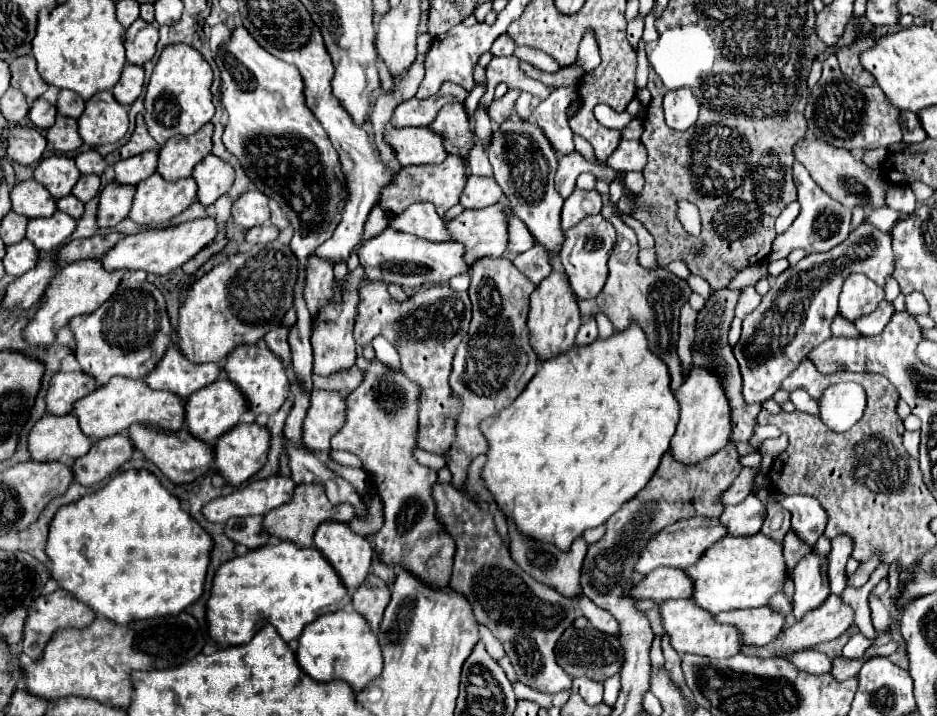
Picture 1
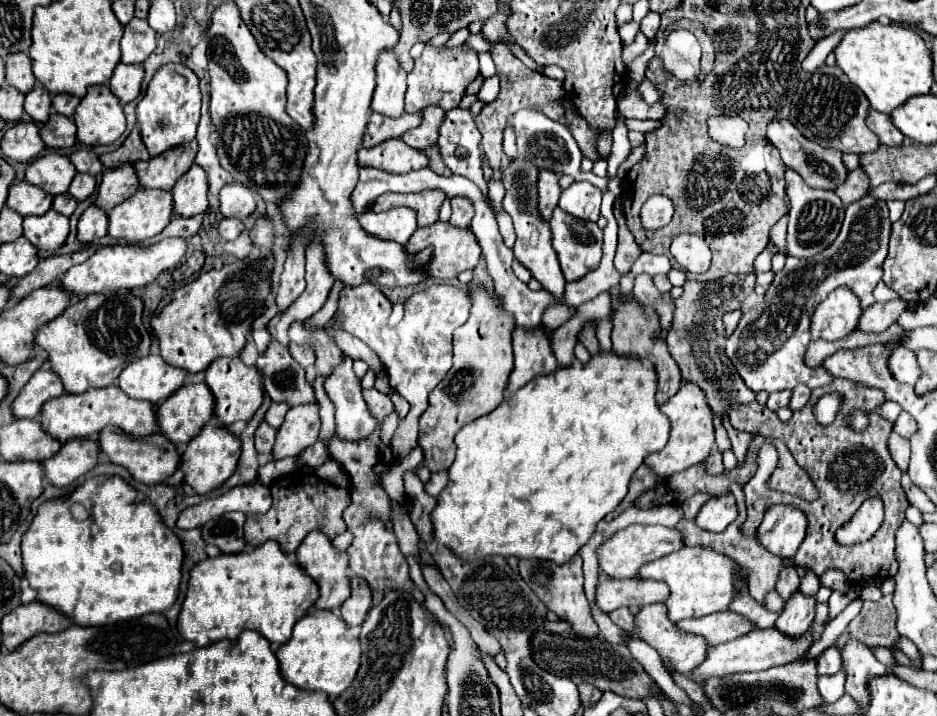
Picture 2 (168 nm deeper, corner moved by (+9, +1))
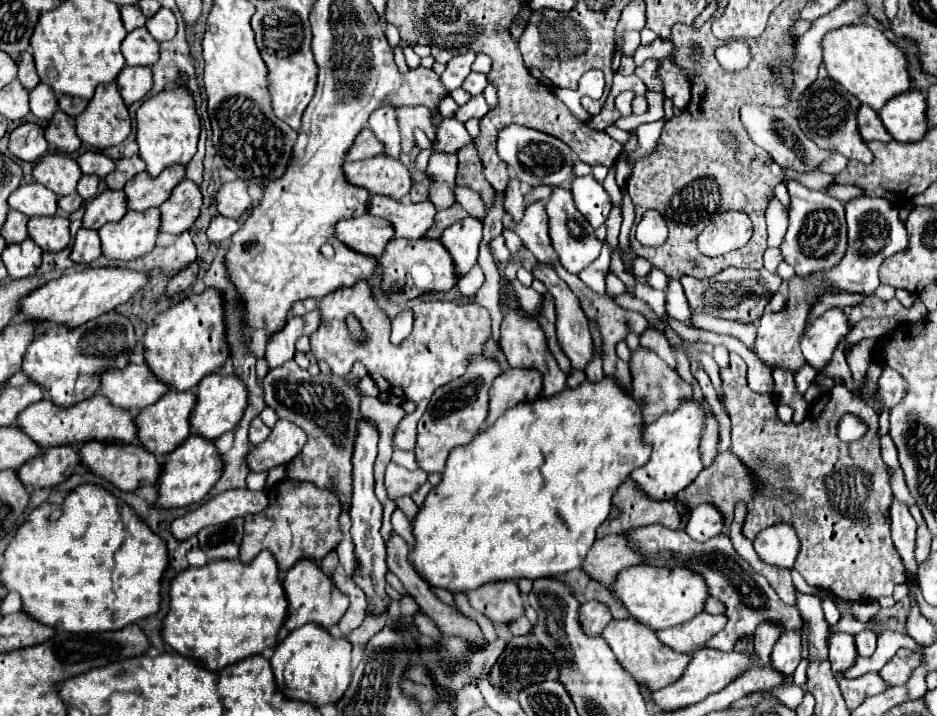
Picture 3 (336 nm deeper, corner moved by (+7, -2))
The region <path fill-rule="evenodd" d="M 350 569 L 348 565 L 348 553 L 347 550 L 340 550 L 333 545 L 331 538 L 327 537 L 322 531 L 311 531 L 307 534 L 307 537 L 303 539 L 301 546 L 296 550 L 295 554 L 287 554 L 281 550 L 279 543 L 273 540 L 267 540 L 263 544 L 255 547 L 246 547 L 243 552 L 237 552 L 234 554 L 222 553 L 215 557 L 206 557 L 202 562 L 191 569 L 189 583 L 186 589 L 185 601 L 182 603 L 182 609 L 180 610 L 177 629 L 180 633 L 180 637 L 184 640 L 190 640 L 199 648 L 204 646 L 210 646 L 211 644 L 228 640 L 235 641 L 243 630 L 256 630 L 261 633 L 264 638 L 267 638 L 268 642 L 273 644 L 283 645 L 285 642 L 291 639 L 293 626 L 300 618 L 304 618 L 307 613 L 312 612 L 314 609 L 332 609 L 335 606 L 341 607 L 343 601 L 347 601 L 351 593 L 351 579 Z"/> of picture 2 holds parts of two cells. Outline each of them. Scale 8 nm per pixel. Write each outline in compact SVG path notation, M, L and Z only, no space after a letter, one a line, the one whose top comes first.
M311 531L303 539L301 546L295 553L296 562L307 572L308 577L315 581L319 587L319 599L315 602L314 609L332 609L341 607L351 593L350 569L348 565L347 550L340 550L333 545L331 538L322 531Z
M273 540L255 547L248 546L243 552L206 557L191 569L188 579L177 629L182 639L194 642L199 648L224 640L235 641L247 629L261 633L270 643L283 645L291 639L295 623L314 610L320 596L319 587L296 562L295 554L283 552L279 543Z

